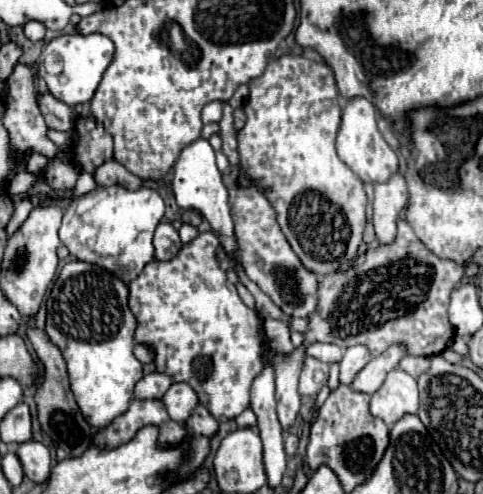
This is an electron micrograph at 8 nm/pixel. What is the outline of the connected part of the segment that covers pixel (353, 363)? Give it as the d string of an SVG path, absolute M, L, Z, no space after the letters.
M353 345L345 351L343 359L341 359L341 383L351 385L351 381L355 379L355 375L371 361L369 349L365 345Z

